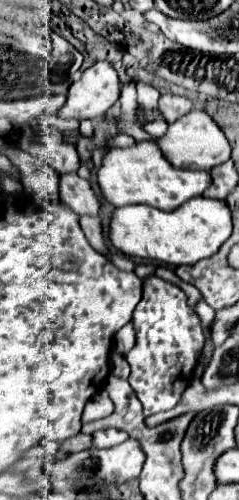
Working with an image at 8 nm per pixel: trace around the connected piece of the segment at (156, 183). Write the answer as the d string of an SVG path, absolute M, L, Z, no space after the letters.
M143 140L129 148L113 148L103 158L103 164L97 172L97 182L103 198L117 208L127 204L149 204L153 208L171 212L187 200L201 196L213 180L211 172L207 170L181 170L171 166L157 142Z

